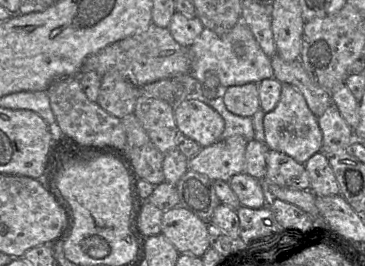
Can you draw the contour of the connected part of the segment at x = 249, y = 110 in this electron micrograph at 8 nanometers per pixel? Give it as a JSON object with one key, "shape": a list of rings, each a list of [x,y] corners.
{"shape":[[[256,83],[230,86],[222,91],[222,97],[226,108],[237,116],[253,117],[261,109]]]}

